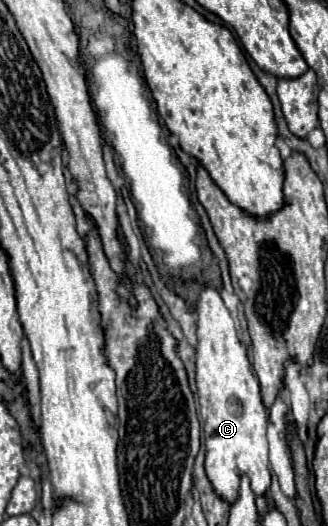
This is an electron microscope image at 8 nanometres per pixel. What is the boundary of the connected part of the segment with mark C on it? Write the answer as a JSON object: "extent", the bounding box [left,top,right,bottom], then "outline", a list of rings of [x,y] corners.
{"extent":[196,288,270,510],"outline":[[[214,288],[200,292],[198,304],[198,346],[196,346],[196,386],[200,396],[200,414],[206,432],[206,474],[216,490],[228,502],[238,496],[240,474],[250,478],[258,496],[258,508],[266,510],[264,494],[270,488],[268,470],[268,414],[262,404],[260,382],[254,374],[248,348],[238,336],[238,322],[232,318],[222,296]]]}

